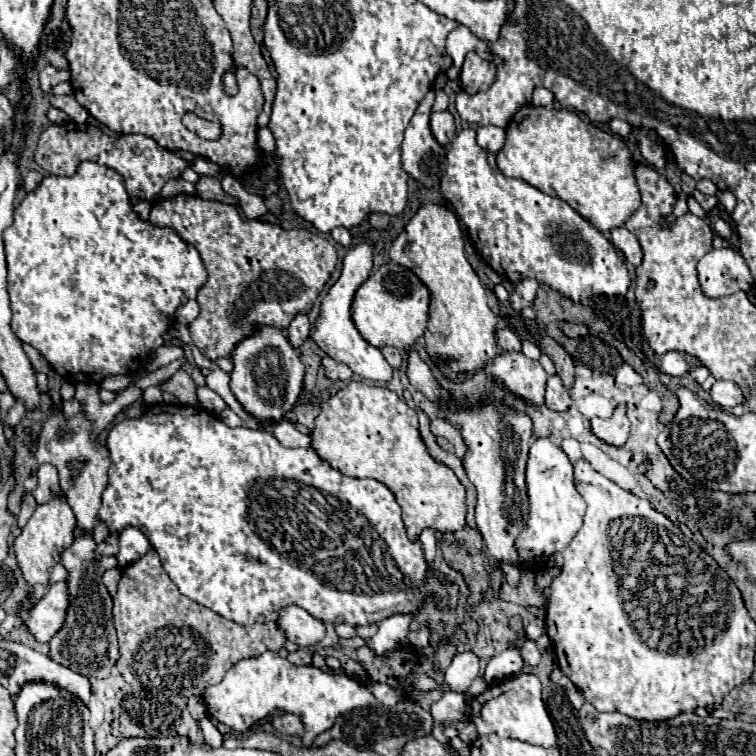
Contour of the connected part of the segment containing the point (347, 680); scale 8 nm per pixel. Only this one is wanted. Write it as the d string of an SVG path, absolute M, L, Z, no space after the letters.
M264 652L258 658L240 660L234 664L220 684L208 686L202 694L208 716L230 726L234 732L246 732L252 724L272 714L276 708L300 716L304 724L302 746L310 748L314 738L330 730L340 714L354 708L378 706L374 694L358 680L344 672L324 672L316 666L294 666L276 652Z

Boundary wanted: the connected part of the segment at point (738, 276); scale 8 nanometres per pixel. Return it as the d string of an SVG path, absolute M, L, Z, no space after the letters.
M732 248L710 250L698 262L698 282L704 296L722 298L752 288L752 274L740 252Z

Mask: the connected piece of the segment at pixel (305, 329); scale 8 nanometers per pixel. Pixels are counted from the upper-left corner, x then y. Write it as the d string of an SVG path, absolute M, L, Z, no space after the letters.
M298 314L288 326L288 340L294 348L298 348L310 336L310 320L308 314Z

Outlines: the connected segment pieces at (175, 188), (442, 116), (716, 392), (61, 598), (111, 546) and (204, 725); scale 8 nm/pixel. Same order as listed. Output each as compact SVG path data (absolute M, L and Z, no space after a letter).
M174 178L174 180L168 180L162 188L162 198L170 198L170 196L176 196L176 194L192 194L194 192L194 184L186 182L184 178Z
M444 110L444 112L432 112L430 116L430 128L434 138L438 140L438 144L448 144L454 134L456 134L456 124L454 124L454 116Z
M726 380L714 382L714 386L710 388L710 398L722 408L732 408L736 404L744 404L742 390L734 382L726 382Z
M56 582L50 586L46 596L32 606L24 626L38 642L48 642L62 628L66 608L68 608L66 582Z
M110 534L104 542L100 542L98 544L98 548L96 548L96 552L98 554L104 554L104 556L110 556L110 554L118 554L118 534Z
M204 718L198 722L200 724L200 730L202 730L202 736L204 736L204 742L210 744L212 748L220 746L222 744L222 734L218 732L218 728L210 722L210 718Z

